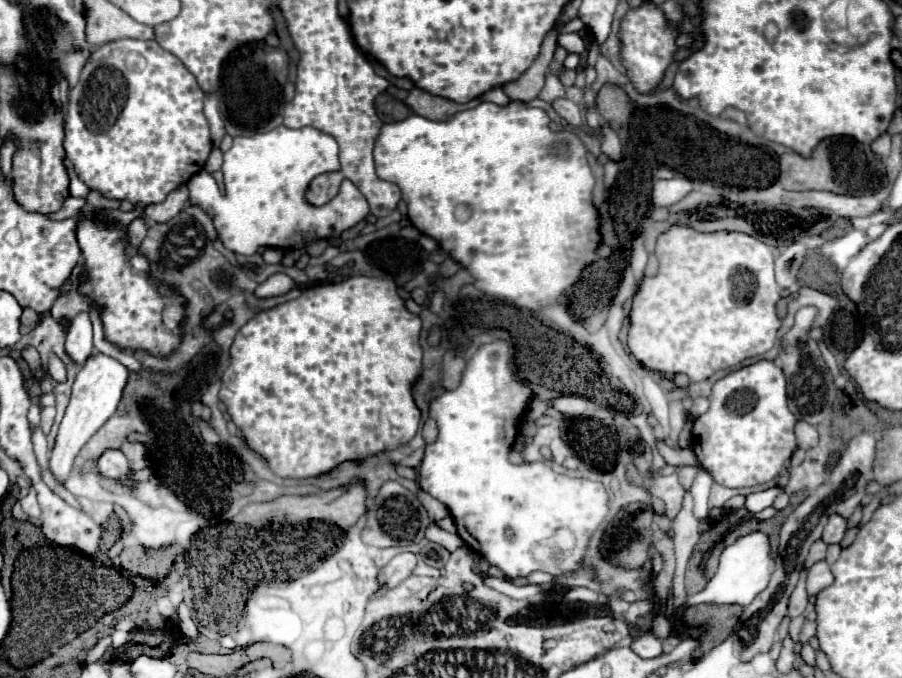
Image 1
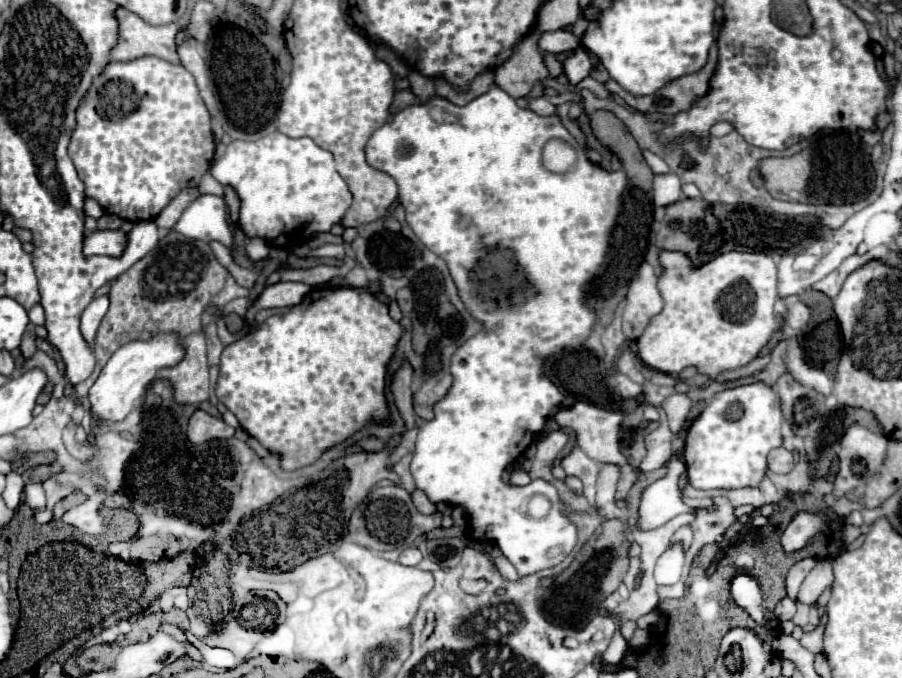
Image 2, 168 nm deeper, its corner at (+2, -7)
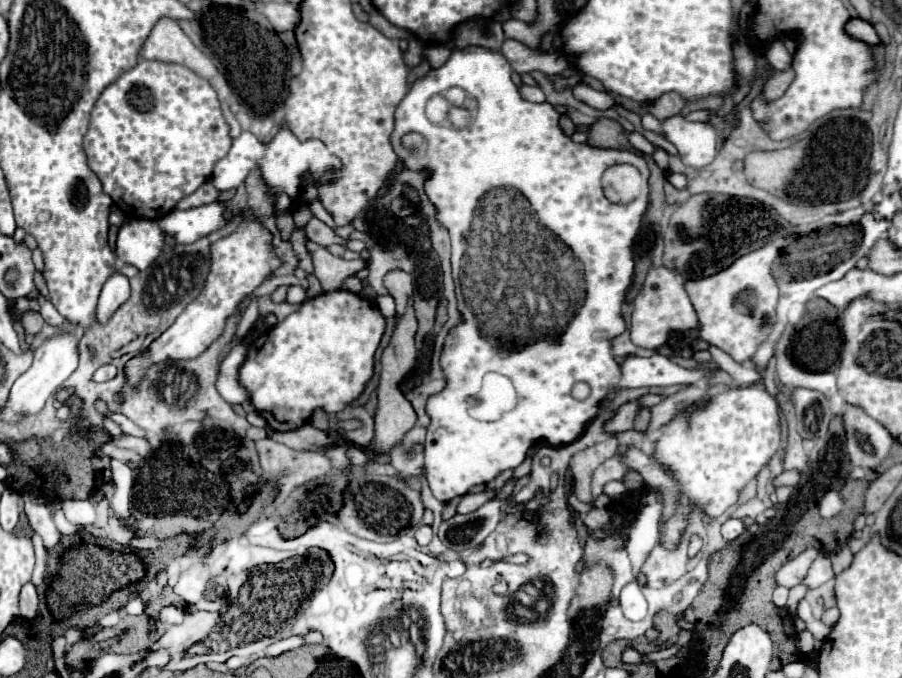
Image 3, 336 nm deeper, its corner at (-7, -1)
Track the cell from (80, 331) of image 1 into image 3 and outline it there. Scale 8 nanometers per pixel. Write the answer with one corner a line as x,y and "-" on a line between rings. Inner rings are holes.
119,271
113,273
103,285
103,291
99,297
99,305
97,305
99,323
105,323
129,299
129,293
131,293
129,279

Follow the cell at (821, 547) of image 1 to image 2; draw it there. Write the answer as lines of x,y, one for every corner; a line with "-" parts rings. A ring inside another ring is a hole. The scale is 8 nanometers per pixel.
806,557
806,559
798,561
798,563
788,571
788,575
786,575
786,591
788,591
788,597
796,599
802,581
806,579
806,575
812,571
814,565
816,565
816,559
814,559
814,557

